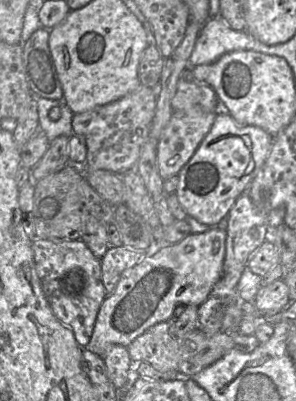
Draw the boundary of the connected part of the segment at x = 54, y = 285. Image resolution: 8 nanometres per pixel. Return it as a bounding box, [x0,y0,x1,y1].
[32,239,107,348]

